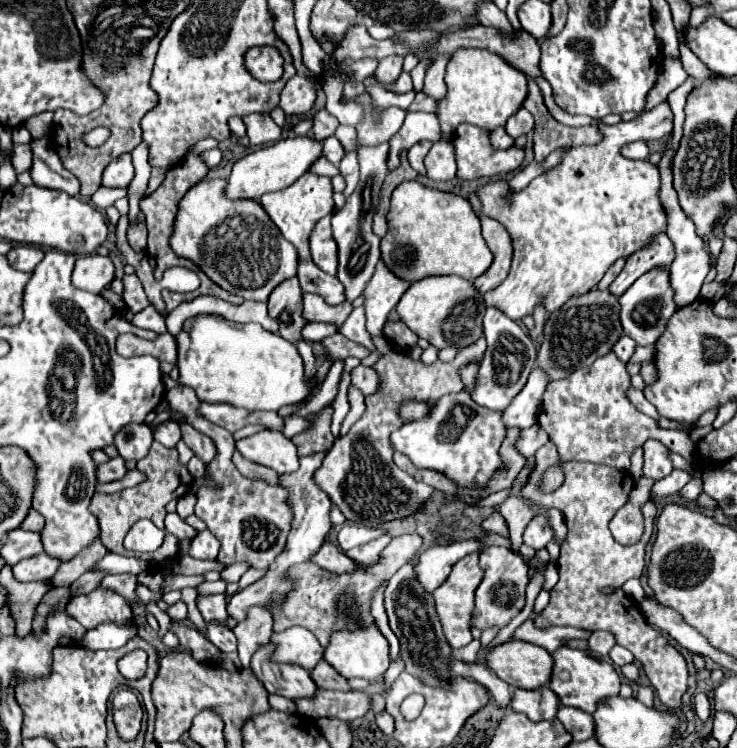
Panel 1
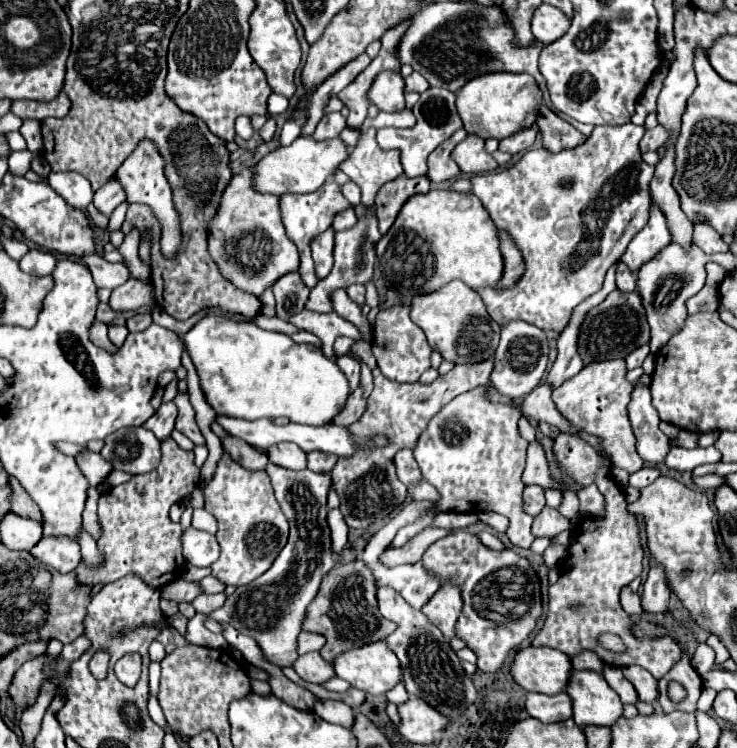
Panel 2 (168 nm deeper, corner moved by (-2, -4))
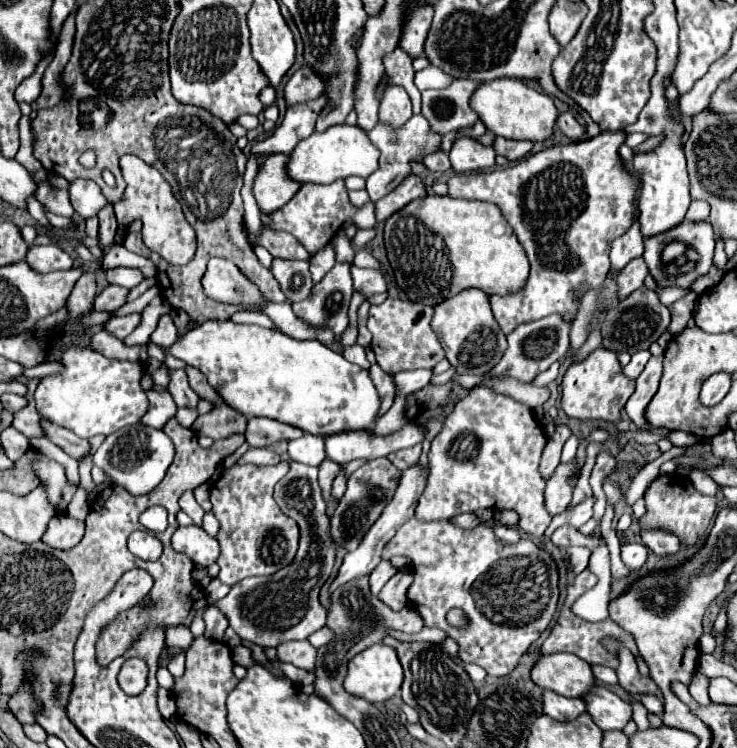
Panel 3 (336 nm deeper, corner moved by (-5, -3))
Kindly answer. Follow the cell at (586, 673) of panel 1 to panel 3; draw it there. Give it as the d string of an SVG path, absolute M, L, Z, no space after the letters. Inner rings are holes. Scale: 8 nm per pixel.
M595 686L585 696L585 704L587 704L587 712L595 718L597 726L603 732L623 730L625 724L631 720L631 704L603 686Z

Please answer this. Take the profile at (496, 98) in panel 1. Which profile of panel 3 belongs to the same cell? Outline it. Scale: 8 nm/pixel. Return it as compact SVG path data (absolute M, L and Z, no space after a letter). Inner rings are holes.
M497 78L491 82L485 82L471 98L473 110L477 110L479 118L485 122L487 130L509 138L509 140L531 140L531 142L543 142L553 136L555 120L559 116L555 102L551 96L527 86L519 78Z

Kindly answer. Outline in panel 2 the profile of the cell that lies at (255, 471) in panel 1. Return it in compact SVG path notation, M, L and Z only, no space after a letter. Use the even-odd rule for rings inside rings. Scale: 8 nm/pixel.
M226 437L222 439L222 447L228 451L228 455L242 465L248 471L264 471L268 465L266 453L262 449L254 449L252 445L248 445L246 441L238 439L238 437Z

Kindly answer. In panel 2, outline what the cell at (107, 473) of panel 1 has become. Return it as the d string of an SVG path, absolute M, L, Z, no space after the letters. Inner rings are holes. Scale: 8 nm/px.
M84 449L80 455L76 455L76 461L78 461L78 467L82 469L82 473L86 475L88 483L90 483L92 487L104 483L104 479L112 473L110 461L106 461L102 455L92 453L92 451L88 451L88 449Z

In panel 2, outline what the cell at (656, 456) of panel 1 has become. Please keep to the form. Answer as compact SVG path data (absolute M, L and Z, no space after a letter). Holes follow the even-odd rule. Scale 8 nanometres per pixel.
M634 387L632 401L628 407L630 423L634 435L638 439L638 455L648 465L662 465L670 451L670 439L658 429L660 417L650 403L650 389L648 387Z

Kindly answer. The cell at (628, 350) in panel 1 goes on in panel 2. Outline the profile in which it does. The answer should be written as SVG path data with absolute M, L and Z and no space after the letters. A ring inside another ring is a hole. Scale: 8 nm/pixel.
M642 345L642 347L638 347L636 351L632 351L628 357L626 357L626 365L628 365L628 369L634 369L634 367L640 367L642 365L642 361L646 359L646 355L648 355L648 345Z

